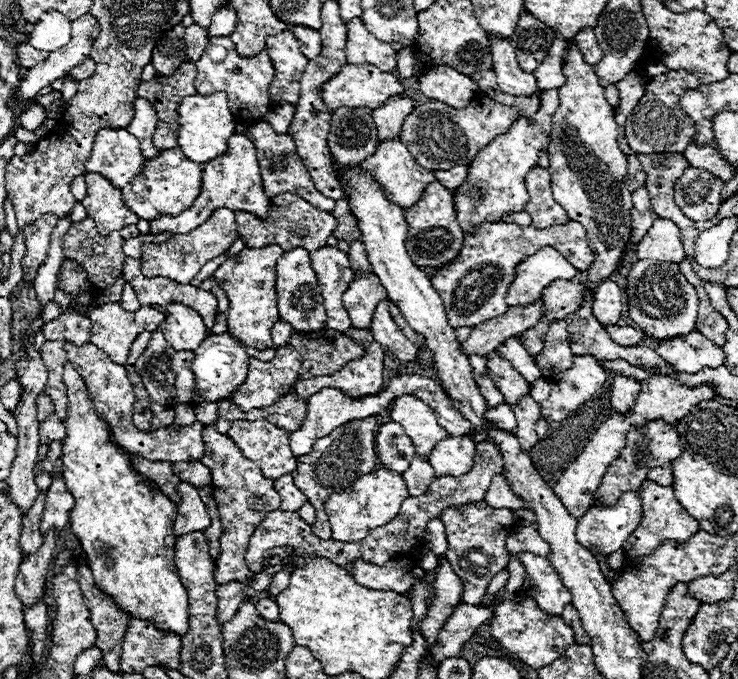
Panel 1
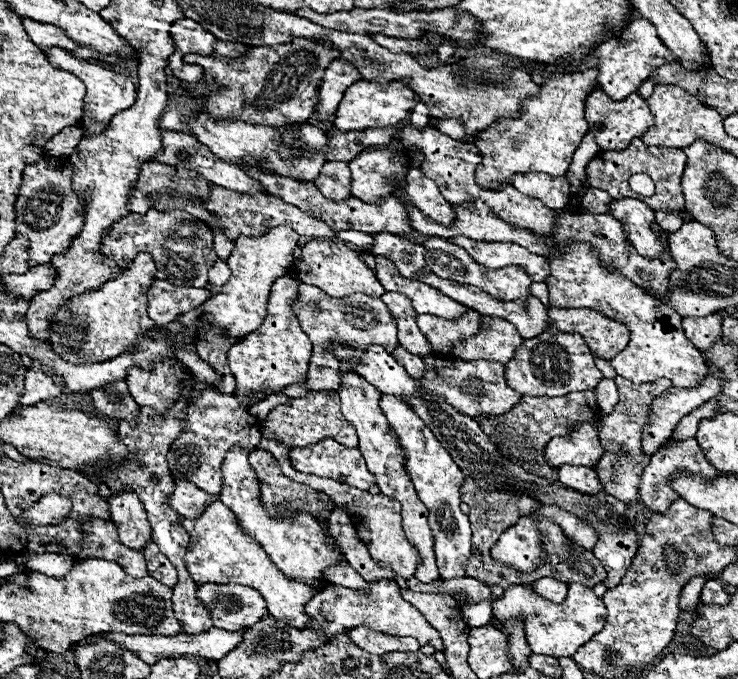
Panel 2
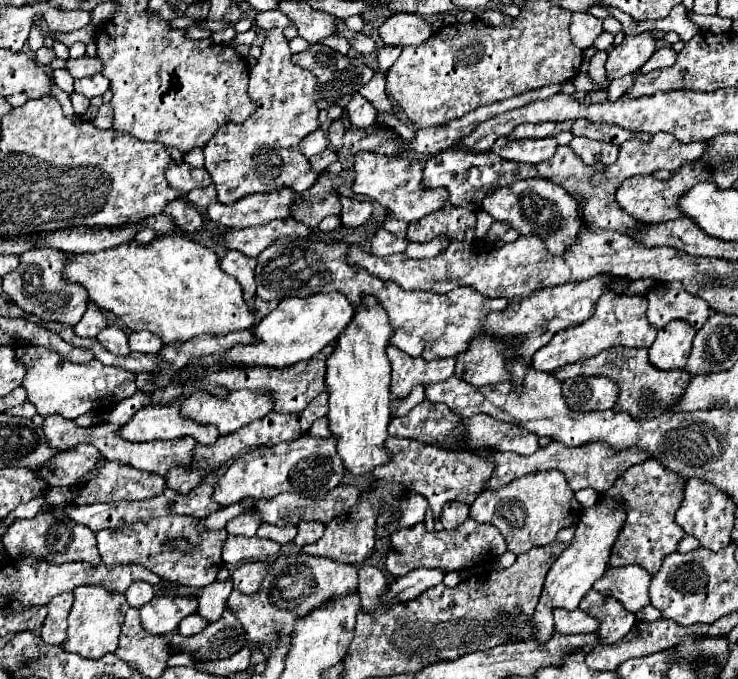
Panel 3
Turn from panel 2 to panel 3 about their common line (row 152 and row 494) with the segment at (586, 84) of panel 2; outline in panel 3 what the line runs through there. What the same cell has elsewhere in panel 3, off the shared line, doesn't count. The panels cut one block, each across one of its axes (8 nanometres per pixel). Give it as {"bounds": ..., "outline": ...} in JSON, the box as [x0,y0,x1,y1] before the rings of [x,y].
{"bounds":[470,470,582,554],"outline":[[[554,470],[520,476],[500,490],[484,490],[470,506],[470,516],[476,522],[494,524],[504,536],[508,550],[520,554],[532,546],[550,544],[564,526],[576,524],[582,516],[582,506],[574,498],[564,474]]]}

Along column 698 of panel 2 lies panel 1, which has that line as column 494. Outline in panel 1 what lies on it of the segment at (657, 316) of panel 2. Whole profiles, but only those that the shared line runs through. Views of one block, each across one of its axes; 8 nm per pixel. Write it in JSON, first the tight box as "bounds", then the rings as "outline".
{"bounds":[486,350,530,406],"outline":[[[496,350],[490,352],[490,364],[486,372],[490,372],[494,384],[498,384],[498,390],[504,396],[504,402],[510,406],[518,406],[520,398],[530,392],[530,384],[510,366],[508,360],[498,358]]]}

